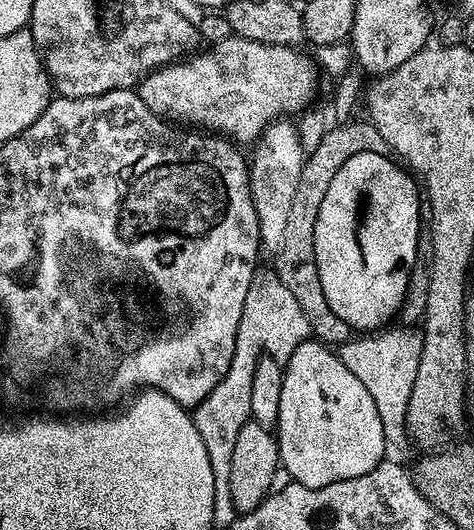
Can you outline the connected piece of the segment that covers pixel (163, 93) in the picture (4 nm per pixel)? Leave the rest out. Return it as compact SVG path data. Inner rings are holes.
M232 33L224 41L207 46L205 49L207 51L199 50L189 57L167 63L166 66L147 75L138 84L136 88L138 96L159 119L173 121L178 125L189 125L194 129L205 129L207 132L229 137L242 144L249 139L250 142L255 140L274 120L297 116L315 102L314 94L318 91L320 68L311 56L309 59L298 47L248 41Z

